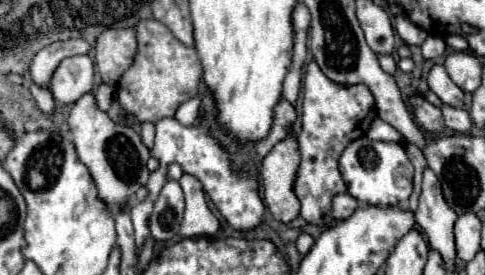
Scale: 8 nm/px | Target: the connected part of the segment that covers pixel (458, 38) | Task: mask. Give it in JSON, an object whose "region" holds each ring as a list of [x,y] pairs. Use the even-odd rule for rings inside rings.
{"region":[[[448,35],[444,37],[448,48],[456,51],[464,51],[468,49],[468,42],[464,36],[461,35]]]}

